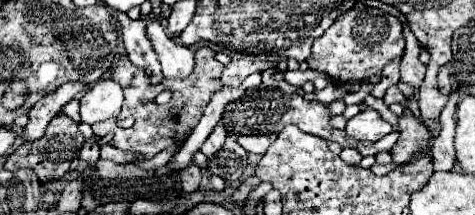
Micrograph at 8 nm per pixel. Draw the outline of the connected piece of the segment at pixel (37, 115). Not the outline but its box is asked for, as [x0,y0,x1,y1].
[23,83,87,141]

